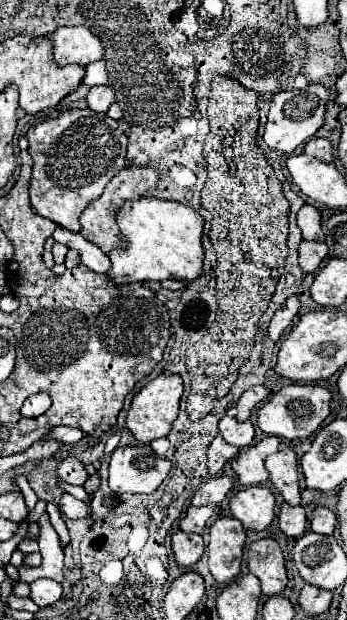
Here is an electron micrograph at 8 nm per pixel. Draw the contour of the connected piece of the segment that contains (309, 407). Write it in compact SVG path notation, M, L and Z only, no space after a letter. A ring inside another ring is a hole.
M287 385L277 395L273 395L263 407L257 411L257 427L267 433L281 439L303 439L309 437L315 429L321 427L321 423L329 415L329 399L331 393L325 387L319 385Z

